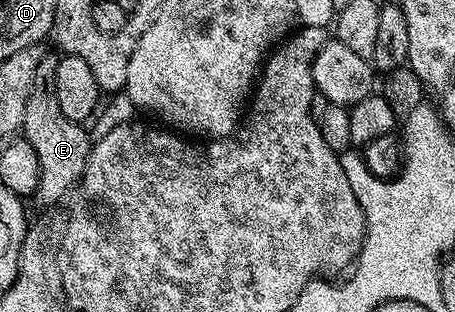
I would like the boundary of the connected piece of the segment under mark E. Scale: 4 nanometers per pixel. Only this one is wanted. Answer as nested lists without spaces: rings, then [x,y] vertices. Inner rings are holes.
[[[42,54],[39,69],[35,69],[31,93],[27,97],[27,109],[23,113],[23,137],[39,157],[39,185],[35,199],[49,208],[60,204],[81,182],[91,146],[86,128],[75,121],[67,121],[67,117],[63,117],[59,110],[59,100],[55,97],[57,61],[56,54]]]

